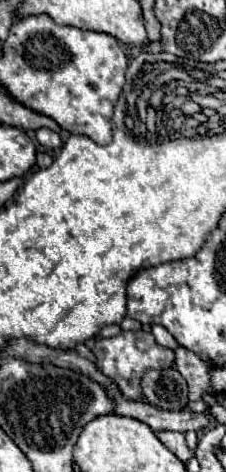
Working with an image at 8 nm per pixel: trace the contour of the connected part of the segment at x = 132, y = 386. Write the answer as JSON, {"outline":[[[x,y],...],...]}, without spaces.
{"outline":[[[123,330],[119,336],[113,338],[99,338],[93,346],[93,354],[97,360],[97,370],[105,374],[127,400],[141,400],[141,378],[149,368],[171,368],[175,362],[175,354],[169,348],[163,348],[155,342],[151,332],[143,330]]]}

